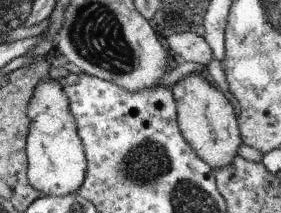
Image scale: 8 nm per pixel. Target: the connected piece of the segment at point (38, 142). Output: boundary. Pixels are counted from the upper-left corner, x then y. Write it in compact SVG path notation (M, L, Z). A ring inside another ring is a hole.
M50 77L41 82L35 90L34 96L28 105L28 118L30 119L29 135L27 136L26 174L28 184L43 196L65 197L76 194L83 185L87 169L85 152L80 137L77 135L75 120L69 111L69 102L63 91L64 83L56 83Z

